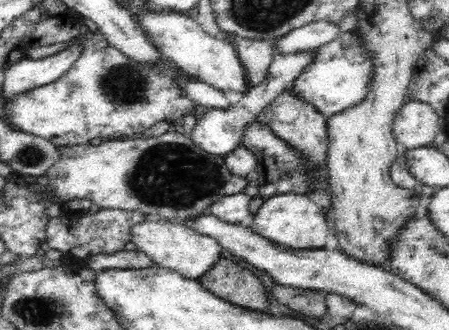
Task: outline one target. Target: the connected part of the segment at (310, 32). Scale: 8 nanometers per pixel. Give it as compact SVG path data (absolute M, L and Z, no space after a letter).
M314 21L290 31L277 41L276 53L290 53L307 49L320 48L341 35L339 25L328 21Z

